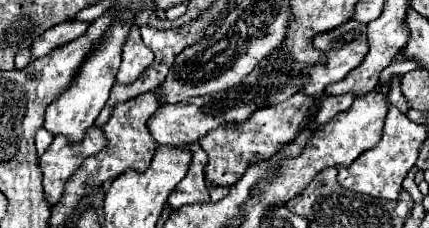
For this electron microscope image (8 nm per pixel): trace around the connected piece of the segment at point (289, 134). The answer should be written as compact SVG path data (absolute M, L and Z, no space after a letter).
M297 92L279 106L265 106L255 110L255 114L251 114L251 118L247 118L247 122L243 124L227 124L219 126L219 130L207 132L199 140L201 148L209 156L209 162L205 166L207 180L215 186L231 186L243 176L243 172L255 158L271 158L271 154L275 154L283 144L291 142L297 136L303 122L305 124L309 122L307 112L311 102L313 102L311 96Z

